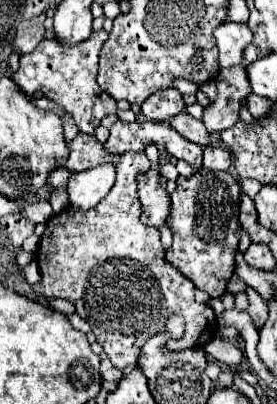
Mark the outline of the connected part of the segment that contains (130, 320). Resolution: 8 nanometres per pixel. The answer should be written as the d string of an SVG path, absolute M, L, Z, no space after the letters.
M125 152L119 156L119 162L115 166L117 180L111 188L111 192L91 210L79 210L77 206L65 206L59 214L55 214L41 236L39 252L37 252L37 264L41 272L39 284L33 286L33 292L37 296L45 298L65 298L75 308L77 314L89 322L97 344L103 348L103 352L109 356L115 368L127 370L137 366L141 346L147 338L151 338L157 332L167 330L167 318L169 316L181 316L185 318L185 334L181 338L169 338L167 348L171 350L185 350L185 348L201 348L217 334L217 318L211 306L195 302L193 296L193 282L185 278L179 270L175 270L173 264L165 260L165 250L161 246L159 230L149 228L141 222L141 202L137 194L137 176L147 172L151 162L147 160L145 152Z

